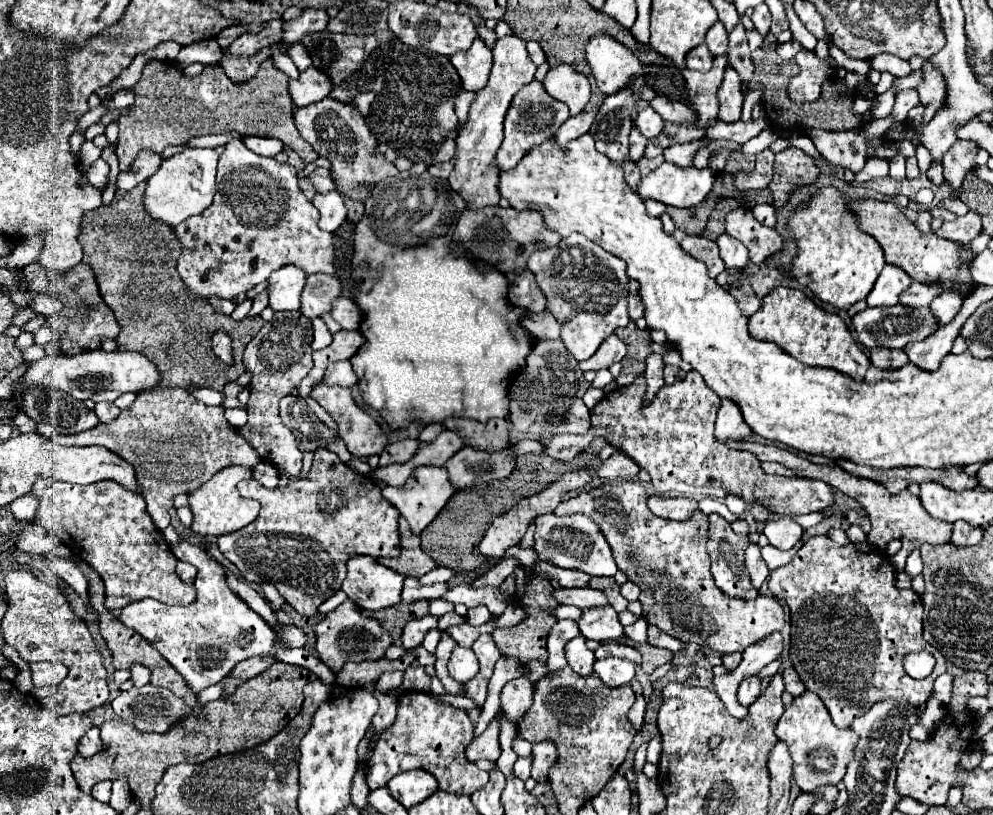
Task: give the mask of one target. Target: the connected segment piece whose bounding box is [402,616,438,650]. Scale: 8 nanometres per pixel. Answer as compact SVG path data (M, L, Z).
M422 616L418 620L412 620L410 624L406 624L406 628L402 632L402 646L406 650L420 646L424 636L428 634L428 630L438 628L436 624L438 624L438 618L434 618L434 616Z

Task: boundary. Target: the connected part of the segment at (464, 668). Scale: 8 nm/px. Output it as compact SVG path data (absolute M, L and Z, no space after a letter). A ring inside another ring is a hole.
M456 646L450 660L448 660L448 672L456 682L472 680L478 674L478 658L470 648Z

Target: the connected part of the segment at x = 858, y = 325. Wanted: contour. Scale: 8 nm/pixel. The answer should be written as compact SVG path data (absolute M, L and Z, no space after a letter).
M878 306L878 308L866 308L862 312L858 312L852 318L852 324L858 332L858 340L866 346L866 348L874 348L874 346L882 346L882 348L906 348L906 344L914 342L914 340L922 340L926 336L930 336L938 324L936 318L930 314L930 308L920 308L920 310L910 310L904 306Z

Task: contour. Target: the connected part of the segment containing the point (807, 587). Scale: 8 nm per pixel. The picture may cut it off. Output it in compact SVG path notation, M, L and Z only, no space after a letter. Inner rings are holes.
M812 536L798 548L792 560L770 572L768 588L774 598L784 600L792 616L790 660L806 688L822 698L832 722L838 728L848 728L854 718L866 714L872 704L888 698L906 698L912 706L924 704L932 694L934 680L946 672L946 658L922 638L922 600L914 590L896 586L896 570L890 556L868 542L848 542L838 546L826 536ZM926 650L936 658L934 672L924 680L914 680L906 674L902 662L908 652Z

